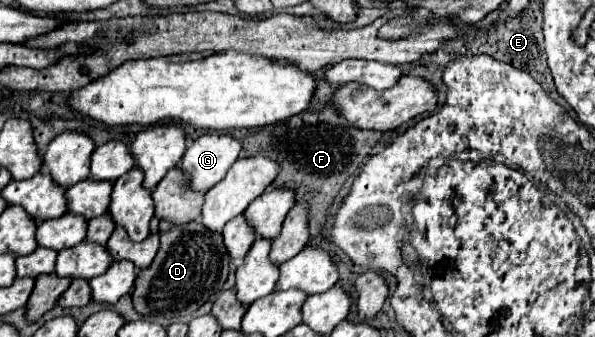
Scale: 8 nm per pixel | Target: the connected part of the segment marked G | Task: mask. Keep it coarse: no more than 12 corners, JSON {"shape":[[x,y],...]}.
{"shape":[[212,132],[182,158],[192,188],[218,184],[240,156],[240,140]]}

